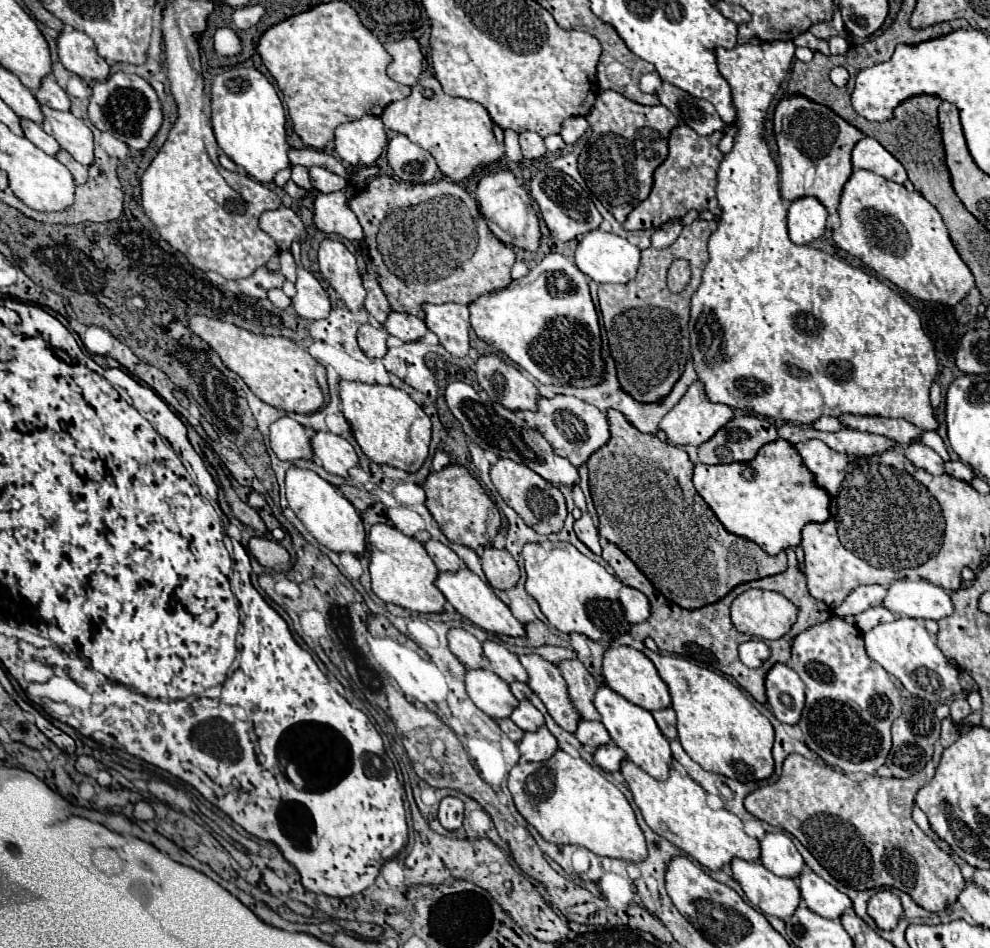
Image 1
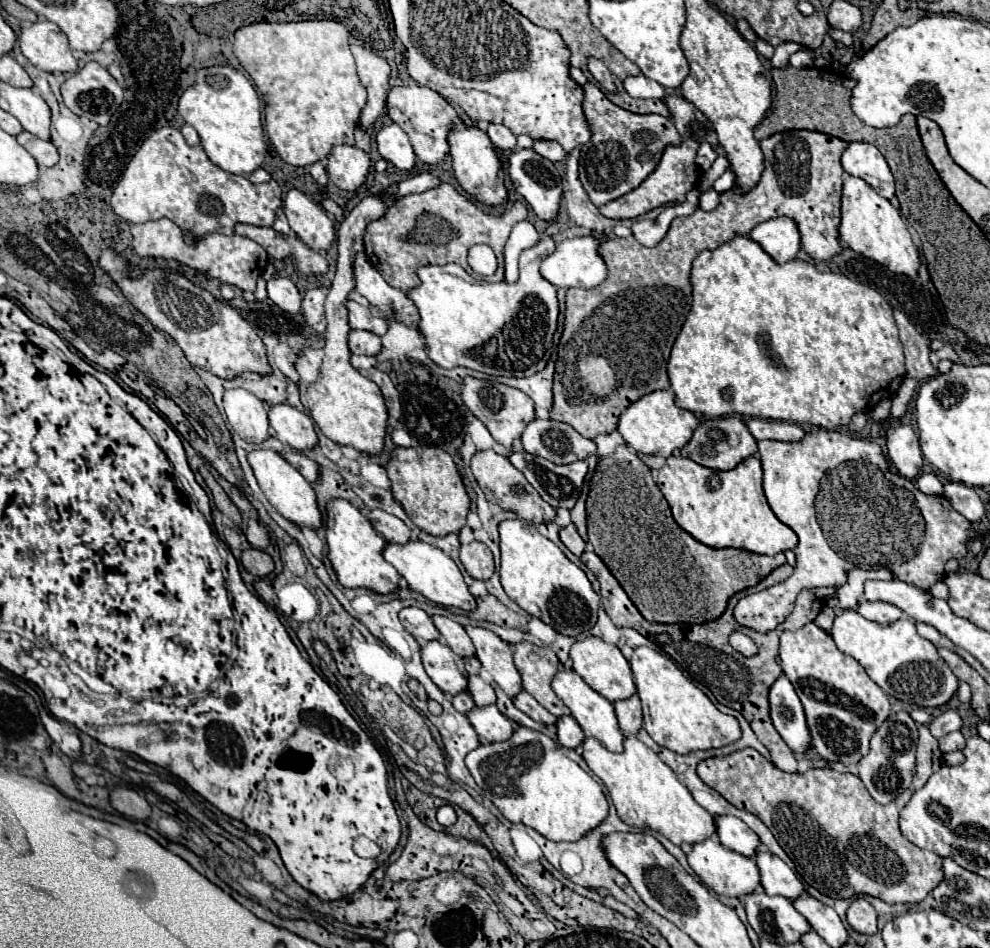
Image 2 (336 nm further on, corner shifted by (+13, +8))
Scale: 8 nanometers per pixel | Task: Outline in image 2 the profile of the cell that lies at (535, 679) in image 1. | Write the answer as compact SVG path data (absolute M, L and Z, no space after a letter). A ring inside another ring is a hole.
M465 625L465 631L475 645L475 657L481 661L480 678L496 683L509 697L523 691L521 675L513 663L513 655L507 651L507 643L483 627Z

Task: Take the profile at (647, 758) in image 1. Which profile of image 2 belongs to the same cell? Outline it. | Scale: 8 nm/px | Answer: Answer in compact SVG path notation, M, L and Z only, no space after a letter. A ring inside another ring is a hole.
M561 669L555 673L551 687L555 691L555 695L569 707L571 715L575 717L575 721L581 725L585 737L595 737L601 745L605 745L609 751L623 751L623 739L625 735L621 733L619 725L617 725L617 717L613 711L613 705L601 697L597 691L593 691L573 669Z

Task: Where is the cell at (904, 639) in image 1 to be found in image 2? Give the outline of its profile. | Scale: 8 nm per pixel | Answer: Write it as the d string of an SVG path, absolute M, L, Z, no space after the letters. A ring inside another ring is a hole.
M845 609L835 617L831 637L841 653L857 659L859 665L869 673L869 677L887 695L899 701L915 703L919 707L941 707L957 693L957 677L941 659L937 647L917 635L915 623L911 623L909 619L881 625L861 617L853 609Z

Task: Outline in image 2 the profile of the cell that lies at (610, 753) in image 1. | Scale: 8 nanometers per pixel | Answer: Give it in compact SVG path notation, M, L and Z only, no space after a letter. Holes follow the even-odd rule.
M571 715L557 719L557 741L559 741L559 745L575 749L577 745L583 743L583 739L585 739L585 735L583 735L579 723Z

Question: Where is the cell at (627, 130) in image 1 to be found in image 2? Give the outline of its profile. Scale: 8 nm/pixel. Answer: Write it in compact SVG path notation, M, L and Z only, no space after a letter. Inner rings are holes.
M583 85L585 101L583 111L589 121L593 137L581 147L579 179L593 205L601 207L641 185L649 173L655 171L659 159L669 145L679 145L681 135L677 133L671 119L661 115L637 115L613 105L597 85Z

